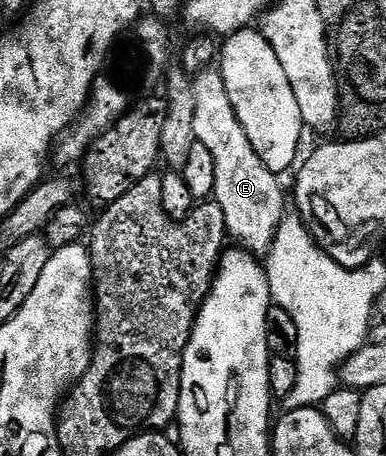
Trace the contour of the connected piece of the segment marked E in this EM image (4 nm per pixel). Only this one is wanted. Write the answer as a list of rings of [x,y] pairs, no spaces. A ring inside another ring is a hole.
[[[215,69],[202,71],[194,76],[193,84],[196,95],[196,112],[193,115],[195,141],[209,149],[217,168],[213,199],[221,205],[221,213],[225,213],[227,234],[252,255],[266,256],[275,243],[275,234],[288,210],[283,187],[279,184],[280,176],[267,168],[261,157],[257,157],[233,109],[233,101],[229,101],[229,89],[225,89],[222,74]]]

